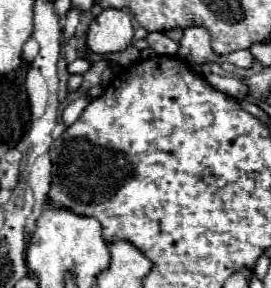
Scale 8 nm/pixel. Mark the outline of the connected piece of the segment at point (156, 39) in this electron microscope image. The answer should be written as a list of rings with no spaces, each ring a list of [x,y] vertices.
[[[152,31],[148,33],[146,37],[150,49],[154,49],[158,55],[164,55],[164,57],[174,57],[178,53],[178,43],[172,41],[166,33],[162,31]]]

